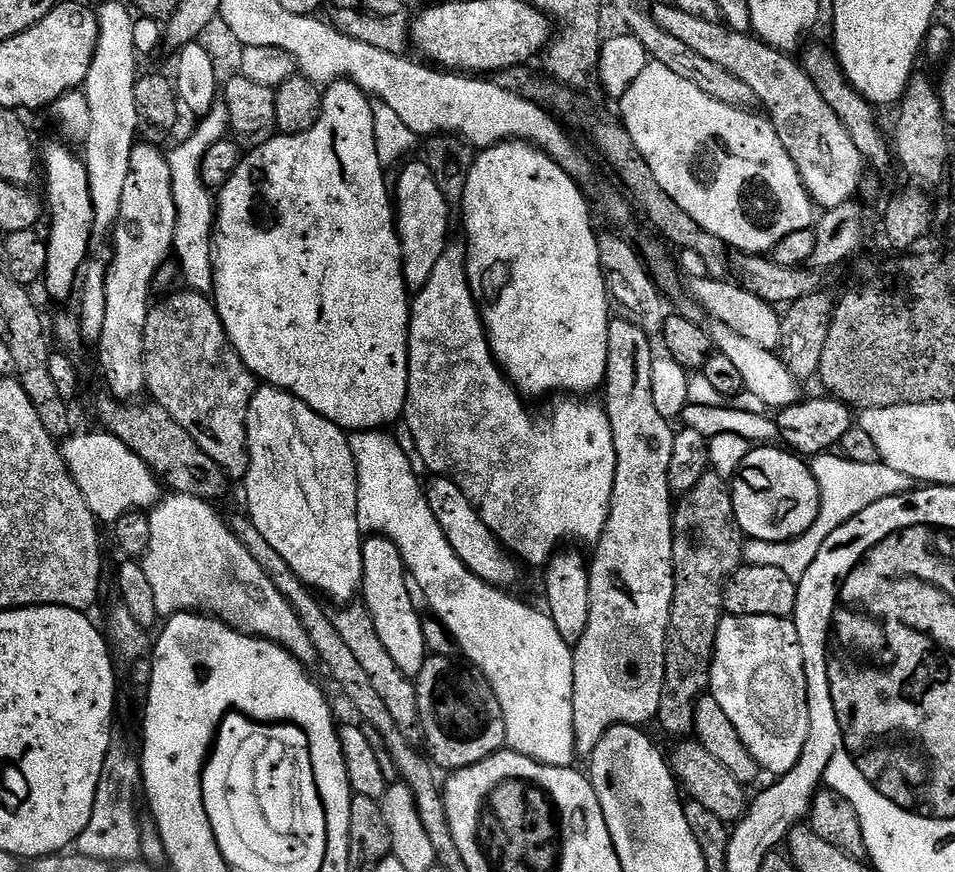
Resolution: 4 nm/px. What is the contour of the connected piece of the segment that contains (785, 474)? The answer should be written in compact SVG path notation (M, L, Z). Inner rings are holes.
M776 446L753 447L746 462L731 477L734 514L748 540L787 544L814 526L820 509L820 491L811 467L797 453L772 447Z

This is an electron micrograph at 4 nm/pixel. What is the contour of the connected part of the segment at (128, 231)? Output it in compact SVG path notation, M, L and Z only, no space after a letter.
M140 142L130 154L130 174L126 178L126 187L122 189L122 206L118 206L118 218L110 233L112 256L108 260L106 274L106 318L102 321L102 334L98 341L100 347L100 368L104 371L107 391L116 399L132 402L139 392L146 388L146 370L144 369L144 335L150 301L154 296L154 281L158 270L173 255L174 226L178 210L174 206L174 182L170 182L168 157L152 142Z

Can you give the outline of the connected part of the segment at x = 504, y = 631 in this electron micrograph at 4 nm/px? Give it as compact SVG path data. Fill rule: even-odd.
M399 421L394 428L395 438L387 436L389 433L384 430L373 430L370 432L354 432L351 433L352 453L354 454L354 462L356 463L356 477L358 478L358 526L361 533L371 534L373 536L387 536L390 542L394 542L394 546L398 546L398 550L404 559L404 567L407 568L409 576L416 579L422 586L422 590L428 599L428 608L434 613L437 620L443 622L448 627L448 633L456 640L456 647L462 653L463 659L475 671L479 672L489 686L494 690L494 694L498 698L498 702L502 706L502 714L506 722L506 744L511 751L522 754L526 758L534 758L538 762L542 762L546 766L558 766L559 768L573 767L574 761L577 759L576 747L574 746L574 706L572 705L572 691L574 690L574 662L572 654L574 651L573 645L568 644L562 634L558 634L558 626L554 626L551 616L547 611L536 608L531 608L528 604L523 604L520 600L515 600L514 597L508 596L507 591L501 590L491 584L487 584L485 580L479 580L477 576L461 562L458 554L450 546L450 542L446 538L446 534L442 534L442 526L438 526L438 518L434 518L434 510L430 510L430 502L424 496L424 488L422 480L416 477L416 474L427 475L429 473L426 462L423 461L422 454L419 453L418 444L414 439L414 434L410 431L410 426L402 421Z

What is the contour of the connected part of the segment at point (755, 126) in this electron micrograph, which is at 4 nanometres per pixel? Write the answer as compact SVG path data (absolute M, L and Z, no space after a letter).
M655 62L648 63L646 70L634 78L626 94L619 97L618 104L624 112L656 112L656 120L650 121L648 128L628 128L634 146L638 146L638 154L646 158L646 166L650 166L654 178L658 178L662 190L666 190L698 226L722 238L729 249L740 254L768 254L786 234L813 227L812 197L767 115L755 116L755 111L726 106L726 102L702 94L694 82L678 78L674 70L666 70L666 66Z

